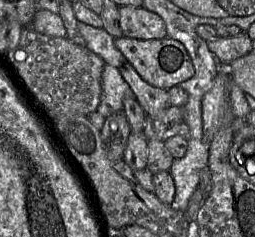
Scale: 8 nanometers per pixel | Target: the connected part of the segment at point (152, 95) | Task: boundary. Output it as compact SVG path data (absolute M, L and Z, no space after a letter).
M126 58L119 71L146 116L161 114L170 105L167 90L154 87L144 81Z

